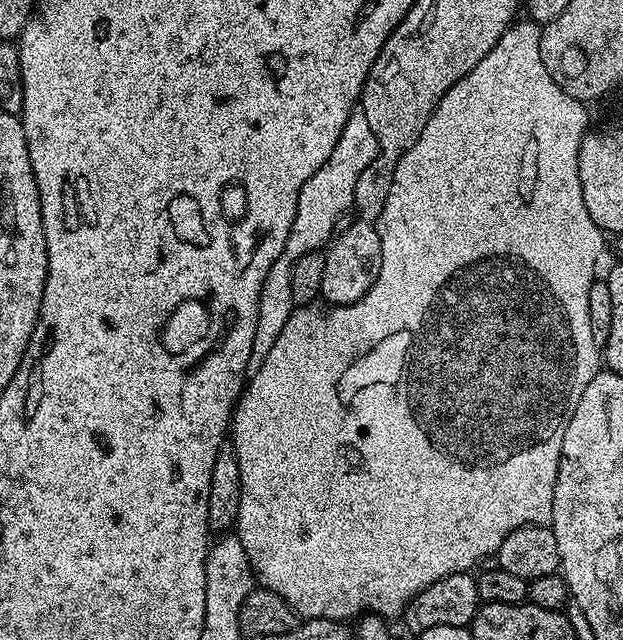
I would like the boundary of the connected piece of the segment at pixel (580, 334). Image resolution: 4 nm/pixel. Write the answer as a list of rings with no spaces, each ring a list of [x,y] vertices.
[[[520,19],[515,22],[490,47],[490,51],[434,107],[430,119],[426,119],[426,127],[422,127],[422,135],[418,135],[418,143],[402,155],[402,159],[396,165],[394,171],[394,184],[390,187],[390,195],[386,198],[386,207],[382,207],[378,228],[380,231],[380,242],[382,243],[382,271],[378,279],[374,279],[374,287],[349,305],[338,305],[329,308],[328,314],[319,313],[316,307],[293,308],[290,319],[286,319],[286,327],[275,341],[274,347],[270,347],[262,367],[251,374],[246,388],[241,392],[240,400],[236,402],[236,409],[232,412],[232,424],[230,426],[230,444],[232,452],[238,459],[238,475],[242,475],[242,499],[238,503],[238,515],[234,526],[234,536],[241,541],[245,548],[252,571],[259,588],[274,591],[274,595],[282,595],[286,603],[297,615],[297,618],[307,619],[317,617],[318,619],[330,619],[341,623],[347,622],[347,617],[356,619],[365,613],[376,613],[385,619],[399,618],[409,603],[430,583],[438,583],[438,579],[446,579],[446,575],[455,573],[467,573],[475,570],[475,565],[483,557],[491,558],[502,547],[502,539],[510,535],[523,525],[548,525],[552,520],[552,508],[554,507],[554,483],[558,479],[558,463],[562,455],[562,435],[566,435],[566,423],[570,423],[570,415],[574,415],[574,407],[578,407],[578,399],[582,399],[582,391],[594,379],[596,373],[602,369],[602,349],[594,343],[594,335],[590,335],[590,287],[597,280],[596,264],[600,261],[600,252],[604,249],[605,234],[596,226],[594,219],[590,219],[590,211],[586,211],[586,203],[582,199],[582,183],[578,175],[578,151],[584,138],[588,125],[588,113],[585,102],[574,99],[550,79],[550,71],[546,71],[546,63],[542,63],[542,51],[540,50],[540,30],[531,19]]]

